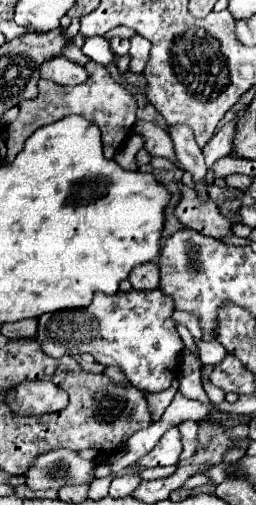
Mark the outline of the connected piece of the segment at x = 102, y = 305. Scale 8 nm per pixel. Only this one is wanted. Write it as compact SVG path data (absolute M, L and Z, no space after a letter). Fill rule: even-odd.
M158 289L118 291L112 297L98 293L90 307L74 311L64 309L38 317L36 341L44 349L44 355L52 359L64 355L80 359L84 353L90 353L98 363L120 367L136 389L146 393L164 391L178 375L180 353L184 347L182 337L174 327L172 311L172 297Z

